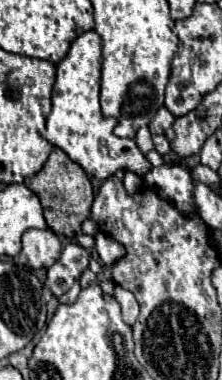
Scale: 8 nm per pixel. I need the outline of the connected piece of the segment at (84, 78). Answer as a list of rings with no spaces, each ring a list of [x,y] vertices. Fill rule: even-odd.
[[[95,31],[79,35],[65,59],[57,65],[57,81],[53,85],[53,109],[47,117],[47,129],[43,137],[55,147],[63,149],[71,161],[83,167],[89,177],[105,181],[117,171],[131,171],[141,179],[153,169],[149,159],[141,153],[135,139],[117,137],[113,129],[117,125],[115,117],[103,117],[99,105],[99,85],[101,85],[101,37]]]

